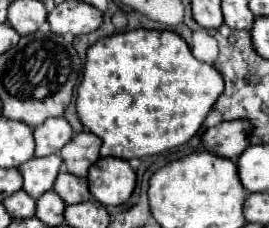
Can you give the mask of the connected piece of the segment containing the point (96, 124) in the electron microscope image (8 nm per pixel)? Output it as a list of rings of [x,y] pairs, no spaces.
[[[134,29],[98,39],[86,51],[84,77],[76,91],[76,113],[80,123],[102,139],[102,157],[112,155],[130,161],[134,157],[160,155],[188,143],[214,107],[222,89],[222,75],[212,65],[198,61],[180,35],[172,31]]]

